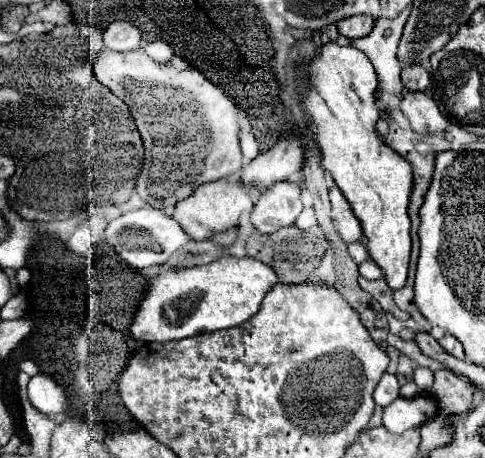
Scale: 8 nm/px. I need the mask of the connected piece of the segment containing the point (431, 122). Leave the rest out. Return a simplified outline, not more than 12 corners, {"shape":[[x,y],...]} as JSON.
{"shape":[[405,93],[401,111],[417,133],[445,133],[449,121],[425,93]]}

